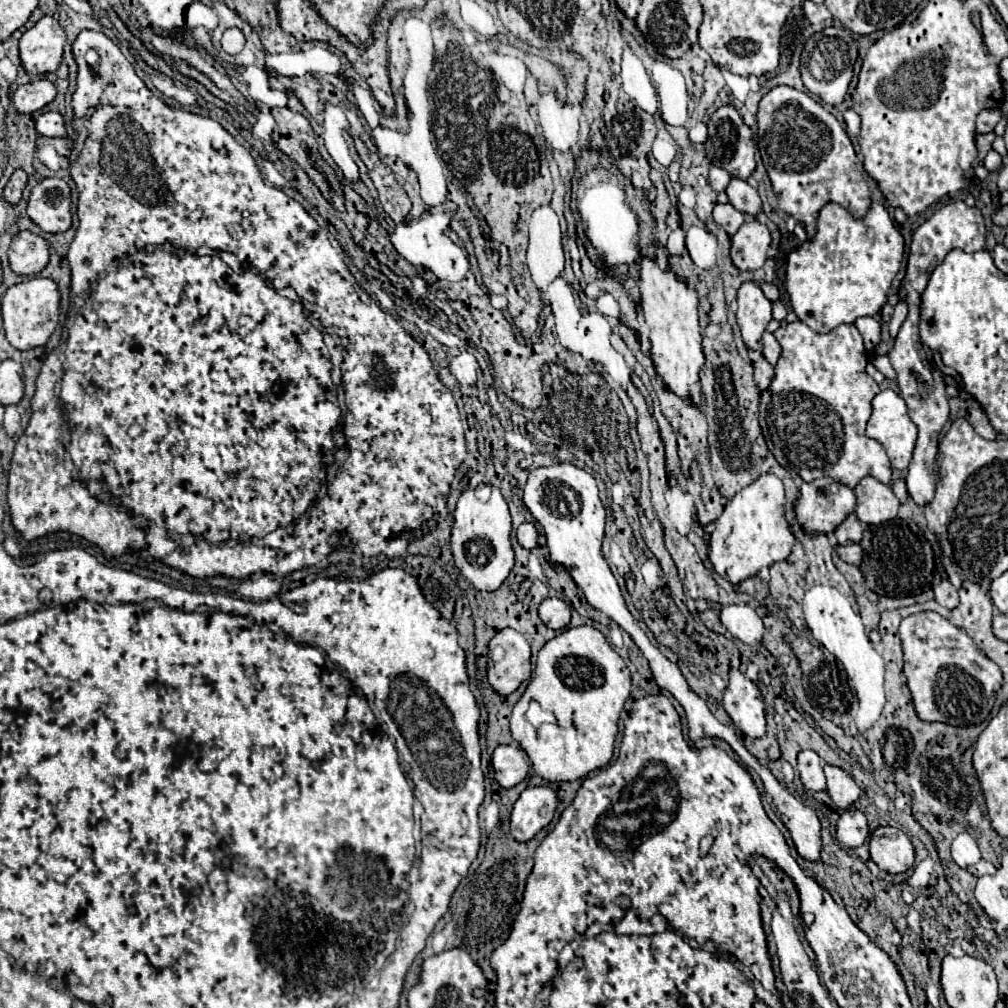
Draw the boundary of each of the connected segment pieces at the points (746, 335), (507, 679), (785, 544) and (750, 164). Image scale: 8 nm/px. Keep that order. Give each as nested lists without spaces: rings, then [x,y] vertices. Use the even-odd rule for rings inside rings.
[[[743,283],[737,291],[737,324],[747,349],[761,351],[761,335],[771,321],[771,301],[757,283]]]
[[[501,629],[489,641],[487,681],[499,695],[513,693],[523,681],[531,677],[531,649],[527,639],[515,629]],[[497,645],[503,649],[503,657],[495,663]]]
[[[767,473],[751,485],[743,487],[731,499],[731,503],[725,505],[725,511],[715,521],[715,531],[709,537],[709,561],[723,579],[737,585],[757,575],[761,567],[769,567],[777,561],[787,559],[795,537],[793,529],[785,521],[783,503],[785,491],[781,479]]]
[[[733,105],[719,107],[711,117],[709,117],[709,137],[705,141],[705,153],[709,161],[721,169],[725,169],[731,177],[737,179],[747,179],[755,171],[755,139],[753,131],[743,123],[741,115]]]

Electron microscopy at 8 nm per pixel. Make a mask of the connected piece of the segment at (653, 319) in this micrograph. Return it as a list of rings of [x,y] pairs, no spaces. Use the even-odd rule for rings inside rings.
[[[641,259],[639,289],[641,307],[645,311],[645,323],[651,329],[651,359],[657,375],[663,383],[681,399],[689,399],[691,385],[699,381],[699,371],[705,363],[699,317],[697,317],[697,293],[689,289],[671,269],[661,271],[655,261]]]

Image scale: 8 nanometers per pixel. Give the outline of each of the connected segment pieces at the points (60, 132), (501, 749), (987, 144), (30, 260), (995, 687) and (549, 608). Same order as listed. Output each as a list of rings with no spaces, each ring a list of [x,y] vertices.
[[[47,111],[35,121],[37,133],[43,137],[65,137],[65,123],[57,111]]]
[[[499,745],[493,753],[491,765],[495,771],[495,781],[505,789],[515,787],[529,773],[529,765],[523,757],[523,751],[517,745]]]
[[[985,133],[985,135],[977,135],[977,159],[975,159],[975,167],[983,163],[987,151],[991,149],[995,139],[995,133]]]
[[[19,231],[9,245],[9,265],[17,275],[37,275],[49,261],[49,245],[31,231]]]
[[[923,611],[901,621],[899,637],[905,659],[903,673],[921,721],[969,727],[983,723],[991,715],[995,695],[1003,683],[1003,673],[963,629],[951,625],[935,611]]]
[[[551,597],[551,599],[545,599],[541,605],[539,605],[539,617],[541,621],[553,629],[553,631],[561,631],[569,625],[569,619],[571,619],[571,609],[565,601],[557,599],[557,597]]]

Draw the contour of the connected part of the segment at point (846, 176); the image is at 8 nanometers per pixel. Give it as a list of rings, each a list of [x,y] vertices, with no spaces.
[[[781,85],[781,87],[773,87],[761,99],[757,121],[759,121],[757,145],[759,145],[763,165],[767,169],[767,175],[771,179],[777,203],[787,215],[795,217],[805,227],[807,239],[813,239],[813,235],[817,233],[817,215],[827,203],[839,203],[853,215],[853,219],[863,219],[867,215],[871,207],[871,197],[869,197],[865,175],[859,171],[853,143],[847,137],[843,125],[827,109],[823,109],[807,93]]]

